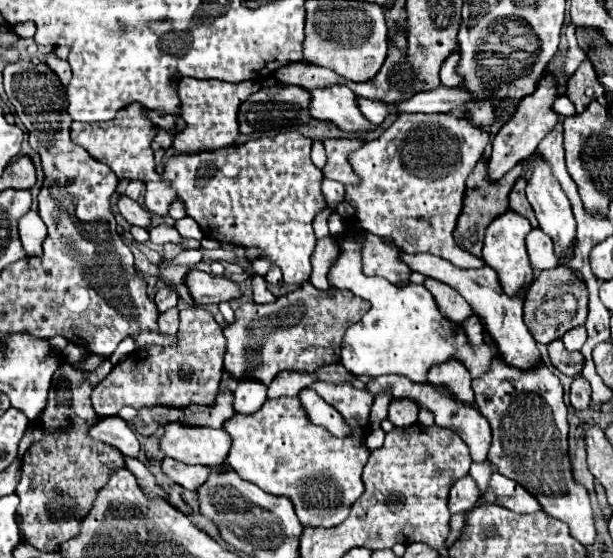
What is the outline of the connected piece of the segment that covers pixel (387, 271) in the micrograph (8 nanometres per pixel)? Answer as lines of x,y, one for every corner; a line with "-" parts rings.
354,216
344,218
346,230
342,238
350,238
360,244
362,254
362,270
366,276
382,276
392,284
408,282
412,270
402,262
404,250
394,242
386,242
386,238
370,234
360,228

